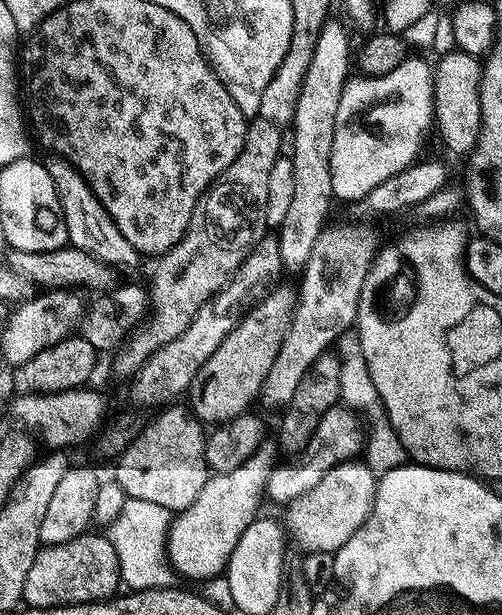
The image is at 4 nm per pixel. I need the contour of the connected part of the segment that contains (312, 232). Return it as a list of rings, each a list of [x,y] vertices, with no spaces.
[[[328,19],[321,27],[314,47],[313,60],[303,78],[302,90],[295,106],[290,141],[290,158],[294,165],[293,202],[276,233],[282,268],[294,275],[301,274],[310,259],[311,250],[324,230],[326,217],[335,195],[330,178],[330,152],[334,143],[334,126],[338,104],[352,71],[352,47],[343,25]]]

